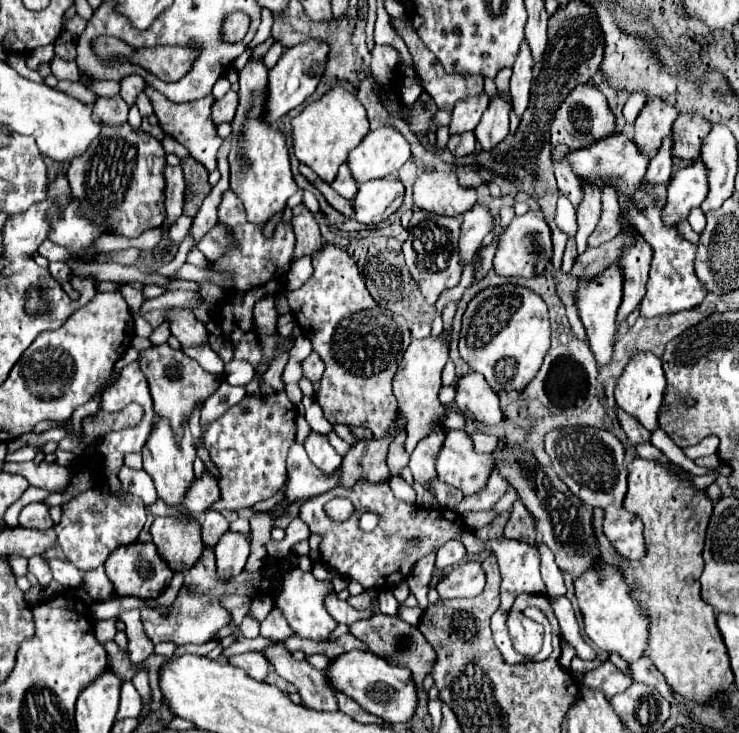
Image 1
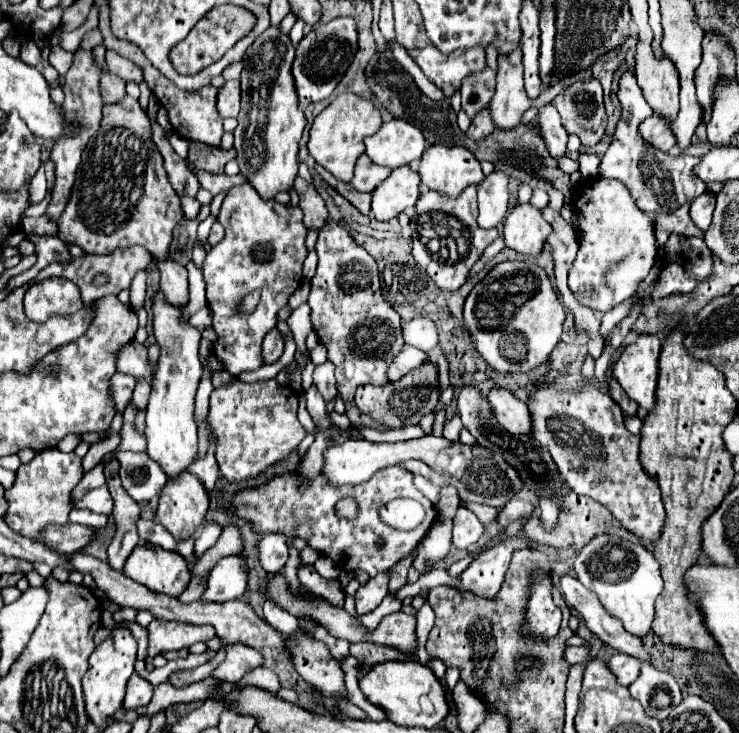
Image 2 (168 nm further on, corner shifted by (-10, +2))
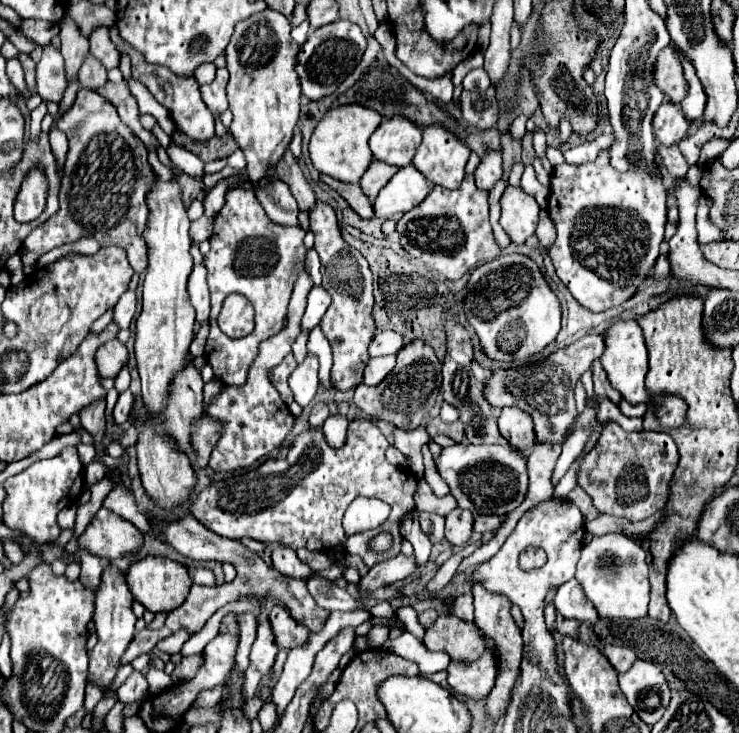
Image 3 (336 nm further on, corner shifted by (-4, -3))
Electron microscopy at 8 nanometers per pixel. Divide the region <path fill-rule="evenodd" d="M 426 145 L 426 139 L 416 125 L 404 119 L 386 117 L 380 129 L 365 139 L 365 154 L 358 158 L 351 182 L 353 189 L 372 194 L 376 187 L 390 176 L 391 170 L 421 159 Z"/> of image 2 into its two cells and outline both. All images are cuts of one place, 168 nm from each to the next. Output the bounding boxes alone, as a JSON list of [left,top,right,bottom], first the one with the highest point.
[[365,117,427,170],[353,154,390,194]]

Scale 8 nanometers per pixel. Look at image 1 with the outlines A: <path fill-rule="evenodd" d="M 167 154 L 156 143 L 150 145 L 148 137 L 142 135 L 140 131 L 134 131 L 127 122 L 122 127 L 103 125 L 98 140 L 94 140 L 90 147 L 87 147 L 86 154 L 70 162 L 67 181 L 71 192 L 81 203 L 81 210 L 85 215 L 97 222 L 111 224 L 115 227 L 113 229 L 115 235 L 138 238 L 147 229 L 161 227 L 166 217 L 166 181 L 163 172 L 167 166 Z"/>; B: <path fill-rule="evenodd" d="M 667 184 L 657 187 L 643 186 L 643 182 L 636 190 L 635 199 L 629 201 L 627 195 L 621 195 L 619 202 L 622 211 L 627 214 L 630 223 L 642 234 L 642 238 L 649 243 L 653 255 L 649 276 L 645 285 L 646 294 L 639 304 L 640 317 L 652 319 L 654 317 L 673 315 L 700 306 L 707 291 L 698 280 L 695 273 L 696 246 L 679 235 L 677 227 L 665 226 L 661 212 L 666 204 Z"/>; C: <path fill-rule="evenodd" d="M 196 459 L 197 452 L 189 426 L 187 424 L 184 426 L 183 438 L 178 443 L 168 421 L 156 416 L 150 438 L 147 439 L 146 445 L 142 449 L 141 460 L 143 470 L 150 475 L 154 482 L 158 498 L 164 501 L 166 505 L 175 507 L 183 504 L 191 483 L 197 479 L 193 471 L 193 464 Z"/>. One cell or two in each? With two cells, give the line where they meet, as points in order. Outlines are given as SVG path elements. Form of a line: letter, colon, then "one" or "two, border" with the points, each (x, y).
A: one
B: one
C: one

